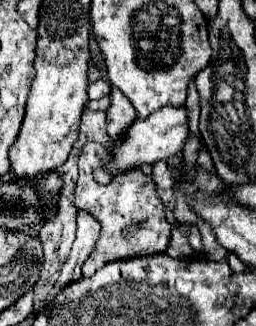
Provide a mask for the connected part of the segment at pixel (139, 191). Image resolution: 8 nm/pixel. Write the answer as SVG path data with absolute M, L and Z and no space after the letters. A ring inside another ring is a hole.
M87 143L79 155L79 181L77 181L77 199L79 209L89 209L89 213L101 223L101 237L97 241L95 251L83 265L83 277L91 277L97 269L101 269L109 261L145 257L153 253L163 253L169 245L171 225L165 219L165 209L157 195L157 189L141 169L133 169L121 175L115 175L107 185L99 185L93 179L93 169L103 169L111 161L111 149L101 143ZM131 223L139 223L141 227L133 235L123 235L123 229Z

